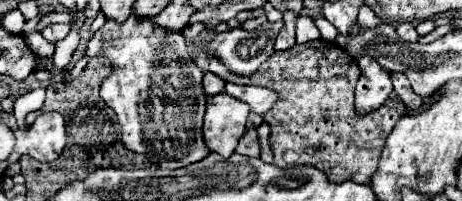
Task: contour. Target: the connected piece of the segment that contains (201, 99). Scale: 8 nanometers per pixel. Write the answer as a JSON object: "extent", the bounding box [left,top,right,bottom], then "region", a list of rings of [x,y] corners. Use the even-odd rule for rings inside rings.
{"extent":[85,17,209,169],"region":[[[129,17],[121,25],[115,21],[107,21],[89,39],[85,55],[87,57],[105,55],[113,61],[113,73],[103,81],[101,97],[115,111],[123,131],[123,145],[127,149],[145,155],[151,163],[155,163],[161,169],[187,167],[209,155],[209,149],[203,141],[203,131],[201,131],[205,105],[207,105],[207,95],[201,85],[203,71],[199,71],[199,67],[187,55],[187,45],[181,33],[155,29],[151,19],[139,21],[137,17]]]}

